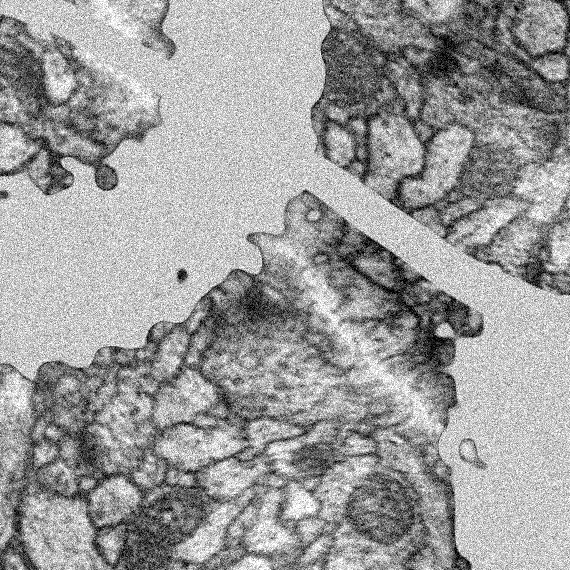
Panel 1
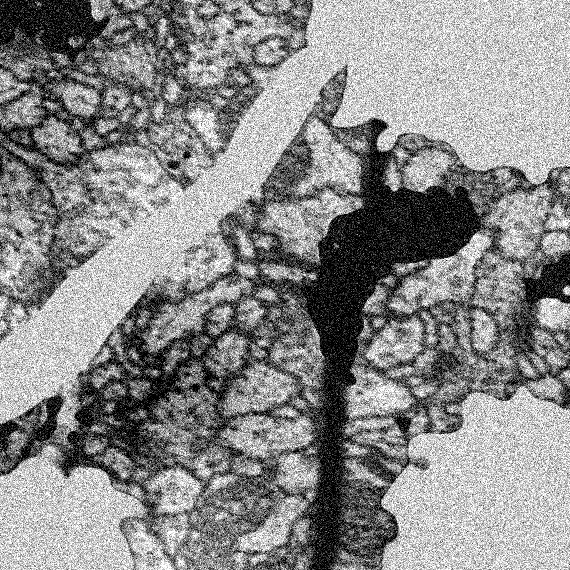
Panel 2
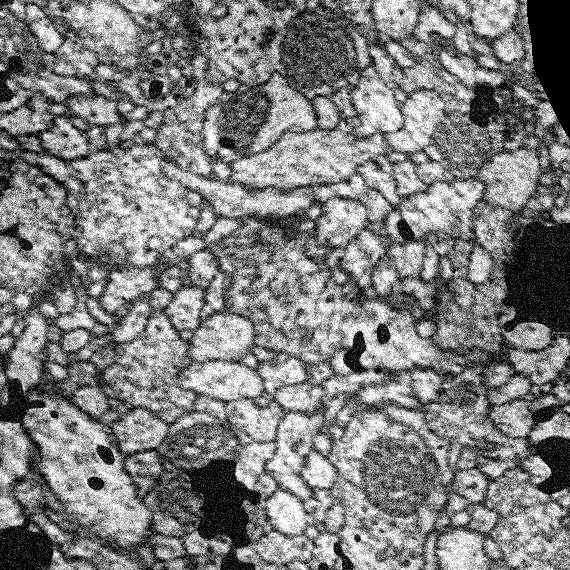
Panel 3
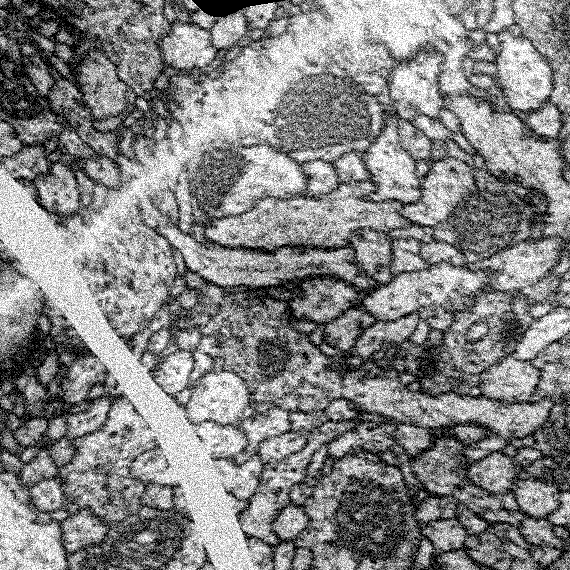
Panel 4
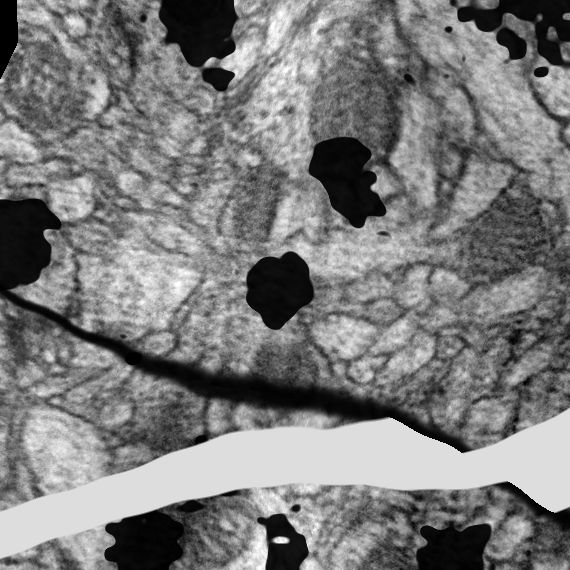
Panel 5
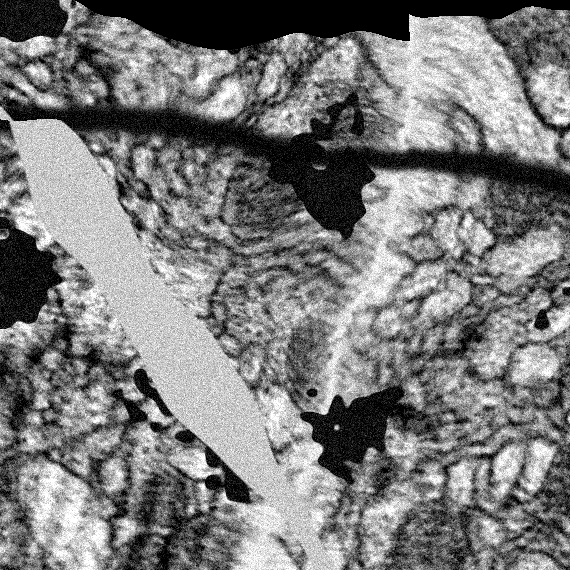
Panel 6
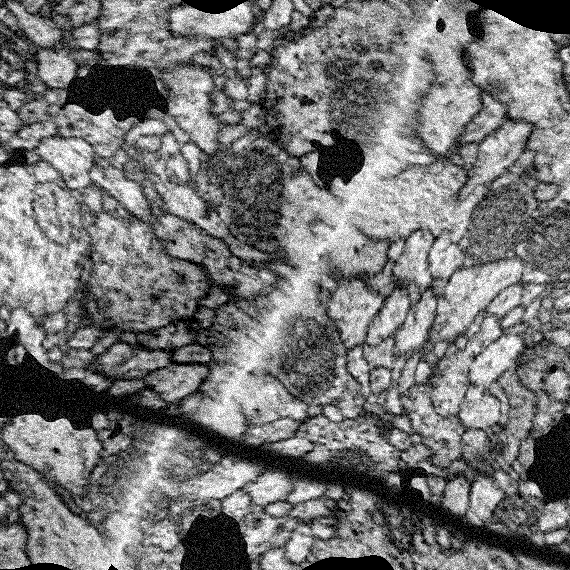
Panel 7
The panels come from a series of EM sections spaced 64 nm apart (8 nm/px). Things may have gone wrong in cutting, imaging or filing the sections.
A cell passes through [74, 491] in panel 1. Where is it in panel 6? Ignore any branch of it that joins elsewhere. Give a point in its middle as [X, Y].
[114, 474]

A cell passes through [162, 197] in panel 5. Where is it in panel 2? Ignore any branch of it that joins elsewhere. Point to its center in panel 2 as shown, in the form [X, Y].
[81, 101]

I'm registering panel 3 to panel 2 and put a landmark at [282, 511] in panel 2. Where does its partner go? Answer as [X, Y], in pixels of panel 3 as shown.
[249, 455]

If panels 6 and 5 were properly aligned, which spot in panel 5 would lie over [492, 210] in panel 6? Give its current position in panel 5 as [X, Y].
[469, 261]

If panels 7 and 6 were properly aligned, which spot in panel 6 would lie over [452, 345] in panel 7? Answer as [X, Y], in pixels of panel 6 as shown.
[492, 312]

